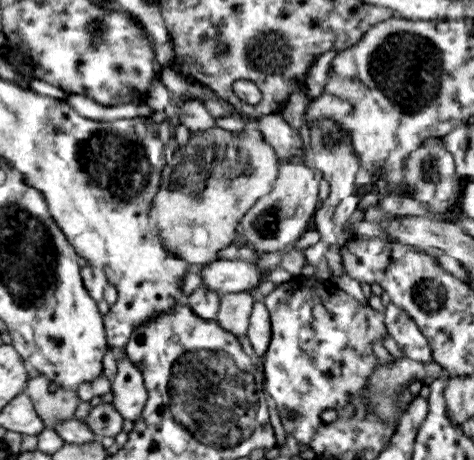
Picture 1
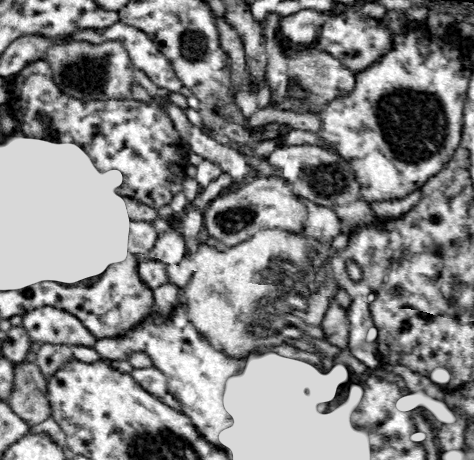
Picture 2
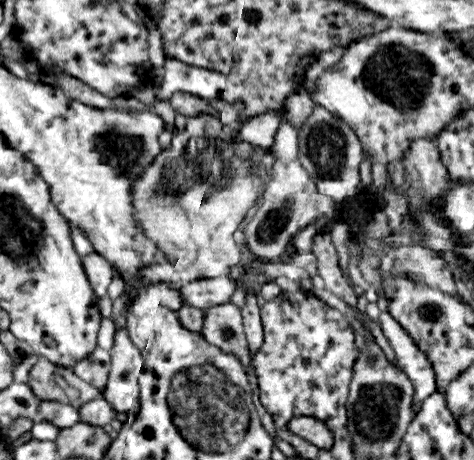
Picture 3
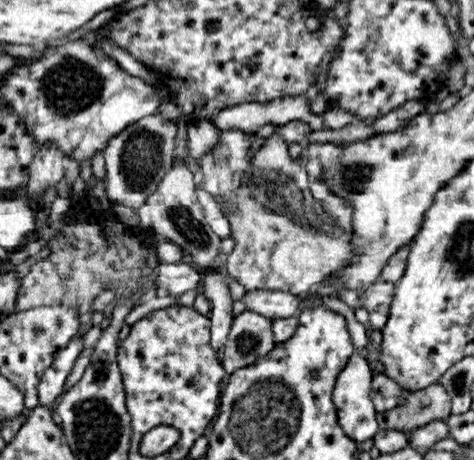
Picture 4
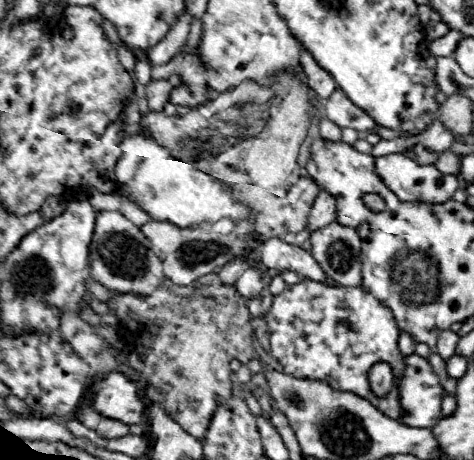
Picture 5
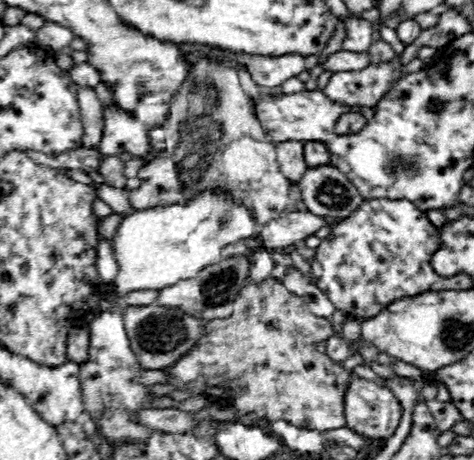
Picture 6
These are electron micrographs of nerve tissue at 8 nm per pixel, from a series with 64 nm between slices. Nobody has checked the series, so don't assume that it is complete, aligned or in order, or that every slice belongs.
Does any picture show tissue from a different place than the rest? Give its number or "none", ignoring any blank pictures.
none

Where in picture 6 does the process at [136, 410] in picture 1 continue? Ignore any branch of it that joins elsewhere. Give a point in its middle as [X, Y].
[363, 88]

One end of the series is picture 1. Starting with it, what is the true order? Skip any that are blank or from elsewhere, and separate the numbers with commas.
1, 2, 3, 4, 5, 6

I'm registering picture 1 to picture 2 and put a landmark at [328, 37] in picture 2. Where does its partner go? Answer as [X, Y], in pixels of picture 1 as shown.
[470, 169]

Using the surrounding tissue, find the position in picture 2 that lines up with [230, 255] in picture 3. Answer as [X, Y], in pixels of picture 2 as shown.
[201, 251]

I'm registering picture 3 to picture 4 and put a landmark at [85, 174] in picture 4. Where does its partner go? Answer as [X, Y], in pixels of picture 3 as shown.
[382, 162]

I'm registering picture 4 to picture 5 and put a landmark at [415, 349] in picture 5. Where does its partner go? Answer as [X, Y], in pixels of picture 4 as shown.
[204, 455]

